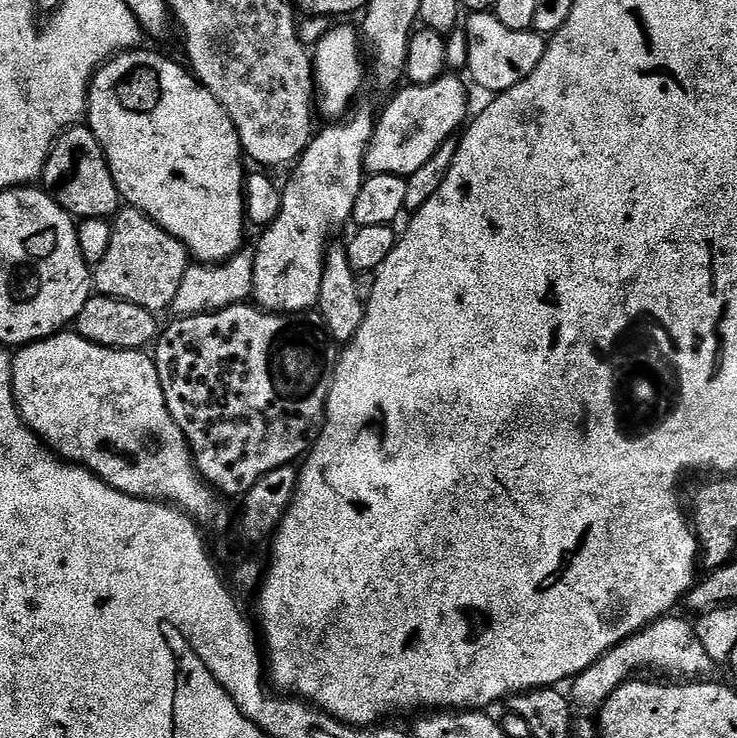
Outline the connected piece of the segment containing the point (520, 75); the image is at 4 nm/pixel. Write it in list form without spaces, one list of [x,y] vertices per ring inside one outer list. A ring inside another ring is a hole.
[[[491,11],[473,12],[467,17],[468,41],[470,42],[470,62],[467,71],[472,72],[471,83],[485,88],[488,94],[499,94],[518,86],[542,62],[542,54],[546,47],[546,40],[541,33],[535,30],[519,32],[518,30],[506,30],[502,22]]]

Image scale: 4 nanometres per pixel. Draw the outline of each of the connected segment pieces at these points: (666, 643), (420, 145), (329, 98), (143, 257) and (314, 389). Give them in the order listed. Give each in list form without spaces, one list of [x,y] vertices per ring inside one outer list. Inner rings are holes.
[[[669,614],[653,624],[647,624],[638,634],[623,640],[618,646],[614,646],[594,666],[582,670],[571,681],[570,696],[577,705],[584,708],[599,709],[600,705],[618,690],[627,680],[633,679],[643,668],[649,668],[649,673],[663,674],[668,678],[704,678],[709,675],[708,672],[714,668],[714,661],[710,654],[706,654],[702,642],[698,642],[698,634],[691,623],[679,620],[676,614]],[[660,672],[665,672],[660,673]],[[580,703],[580,704],[579,704]]]
[[[445,74],[438,77],[433,84],[401,87],[401,92],[385,106],[384,113],[379,113],[372,141],[364,155],[365,173],[394,174],[406,178],[414,174],[414,170],[419,170],[424,163],[430,162],[438,146],[453,139],[469,119],[469,85],[464,85],[460,79],[459,75]]]
[[[340,22],[337,28],[332,28],[316,44],[316,52],[312,56],[312,70],[314,73],[314,92],[318,97],[318,112],[329,121],[335,122],[348,115],[350,109],[357,103],[360,91],[366,80],[366,56],[360,53],[362,36],[350,25]]]
[[[127,206],[116,213],[111,228],[109,249],[94,268],[95,291],[102,296],[134,302],[134,306],[142,306],[154,314],[167,313],[174,298],[178,298],[182,274],[186,274],[190,263],[184,243],[158,226],[145,212]]]
[[[252,302],[243,304],[231,304],[217,312],[203,312],[197,316],[181,316],[173,319],[173,324],[168,329],[159,333],[155,341],[154,359],[158,370],[158,382],[162,382],[162,390],[166,398],[166,406],[178,422],[182,434],[188,440],[188,449],[192,452],[192,460],[200,476],[221,497],[236,496],[242,498],[265,474],[270,470],[278,470],[278,466],[296,464],[311,449],[324,429],[324,415],[328,405],[328,395],[332,379],[336,373],[336,362],[338,359],[338,348],[334,343],[332,335],[328,333],[328,327],[320,317],[319,311],[293,312],[285,314],[282,312],[265,312],[263,308]]]

